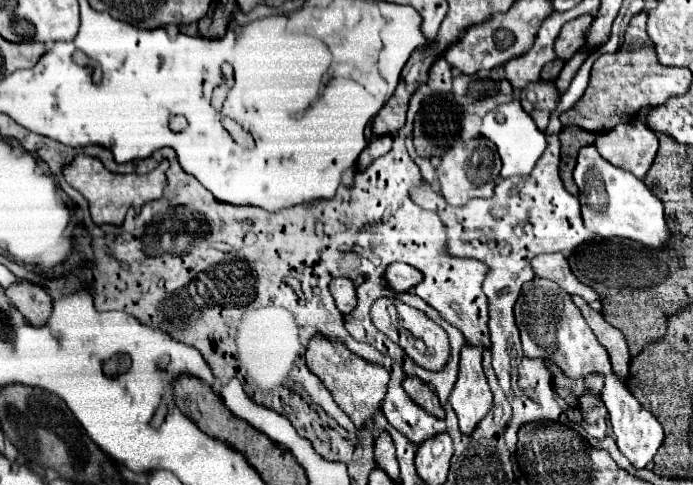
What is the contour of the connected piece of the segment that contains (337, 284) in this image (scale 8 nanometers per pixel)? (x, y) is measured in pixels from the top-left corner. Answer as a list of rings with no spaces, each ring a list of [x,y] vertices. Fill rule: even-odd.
[[[334,278],[330,282],[330,292],[336,300],[336,308],[348,316],[354,306],[356,306],[356,290],[354,290],[354,282],[348,278]]]

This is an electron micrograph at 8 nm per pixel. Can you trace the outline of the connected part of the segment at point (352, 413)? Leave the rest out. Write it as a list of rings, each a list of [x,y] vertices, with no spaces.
[[[322,336],[312,338],[312,342],[308,344],[306,364],[324,382],[336,404],[350,416],[356,428],[364,428],[364,424],[372,420],[374,414],[382,408],[388,386],[388,372],[382,366],[362,360],[360,356],[350,352],[344,344],[330,342]]]

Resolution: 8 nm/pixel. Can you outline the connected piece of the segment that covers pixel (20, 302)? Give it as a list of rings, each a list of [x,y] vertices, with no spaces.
[[[18,282],[6,290],[8,300],[22,312],[22,316],[32,326],[44,326],[52,314],[50,294],[36,284]]]

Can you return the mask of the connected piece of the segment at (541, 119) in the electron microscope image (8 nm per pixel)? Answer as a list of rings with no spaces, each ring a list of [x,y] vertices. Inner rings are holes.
[[[534,82],[534,84],[528,84],[524,90],[522,90],[522,108],[524,112],[534,120],[536,128],[538,130],[546,130],[546,124],[548,124],[548,118],[550,118],[550,112],[556,108],[560,100],[560,94],[558,90],[554,88],[554,82]],[[526,92],[532,92],[536,98],[532,102],[526,102]]]

